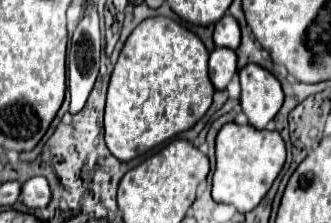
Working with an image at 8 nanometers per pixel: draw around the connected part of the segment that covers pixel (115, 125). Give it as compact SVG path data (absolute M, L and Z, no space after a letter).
M146 18L128 36L108 84L104 112L108 150L124 162L146 154L168 138L190 130L210 108L212 94L208 50L200 38L172 18Z

